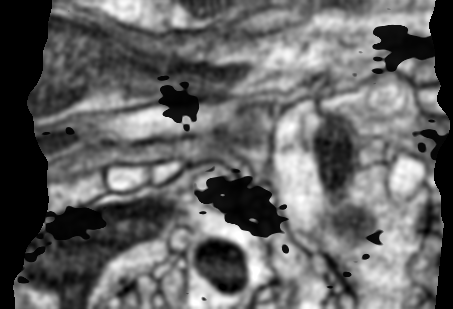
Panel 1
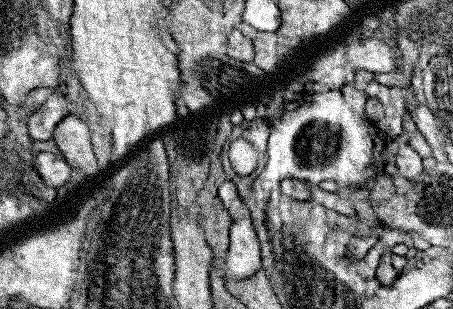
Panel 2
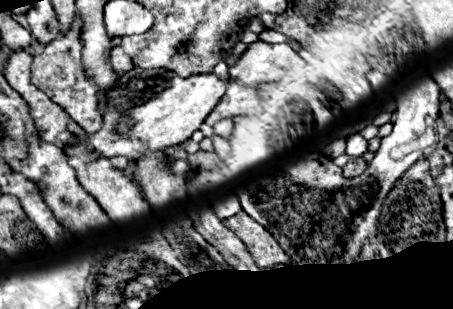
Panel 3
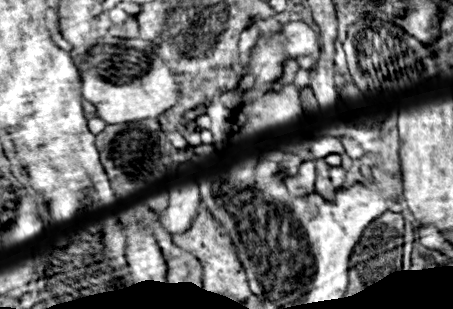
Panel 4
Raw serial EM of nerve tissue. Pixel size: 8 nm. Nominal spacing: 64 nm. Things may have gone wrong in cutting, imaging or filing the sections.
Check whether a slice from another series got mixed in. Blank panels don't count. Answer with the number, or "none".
none

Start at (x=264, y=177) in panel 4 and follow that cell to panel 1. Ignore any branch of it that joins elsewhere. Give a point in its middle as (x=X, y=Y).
(x=143, y=284)

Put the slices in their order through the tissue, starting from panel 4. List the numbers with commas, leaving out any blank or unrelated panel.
4, 2, 1, 3

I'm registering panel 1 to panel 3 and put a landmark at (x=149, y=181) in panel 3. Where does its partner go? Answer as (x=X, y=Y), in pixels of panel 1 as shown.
(x=246, y=139)

